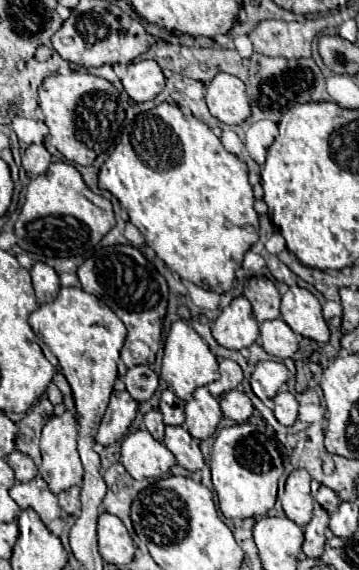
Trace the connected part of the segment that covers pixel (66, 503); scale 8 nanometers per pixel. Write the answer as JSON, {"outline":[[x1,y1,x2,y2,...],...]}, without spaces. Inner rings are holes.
{"outline":[[71,486,69,490,61,492,57,498,59,498,59,506,63,508,63,512,67,514,79,514,79,508,81,508,81,502,79,502,79,492,81,492,81,486]]}

